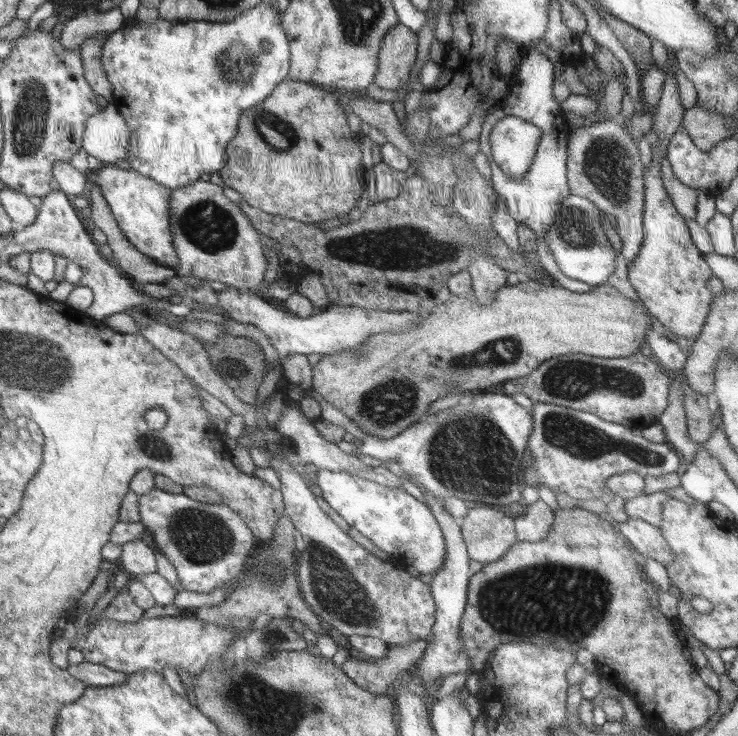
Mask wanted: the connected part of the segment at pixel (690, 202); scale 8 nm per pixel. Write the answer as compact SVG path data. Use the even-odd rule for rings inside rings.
M665 156L661 163L661 178L664 189L683 219L693 221L697 216L696 192L675 178L675 174L670 168L671 165Z

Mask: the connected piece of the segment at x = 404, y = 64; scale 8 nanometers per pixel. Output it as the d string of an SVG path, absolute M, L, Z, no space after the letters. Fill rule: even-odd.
M396 24L392 26L391 30L380 42L379 53L379 70L376 72L375 86L382 88L382 90L400 90L406 89L408 80L410 80L410 72L412 72L412 64L416 62L416 34L403 24Z

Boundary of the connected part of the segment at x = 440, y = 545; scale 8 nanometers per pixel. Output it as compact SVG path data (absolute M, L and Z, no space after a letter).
M318 469L316 486L322 492L322 498L344 518L350 527L356 528L360 534L368 537L384 552L396 557L400 565L414 566L422 574L436 573L446 561L446 541L442 530L434 518L430 507L410 495L402 487L384 487L372 479L362 477L361 474L352 474L350 471L331 471Z

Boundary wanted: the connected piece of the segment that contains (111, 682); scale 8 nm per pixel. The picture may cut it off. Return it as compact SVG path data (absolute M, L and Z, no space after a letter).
M84 661L81 664L69 665L67 671L89 687L116 686L129 680L128 674L111 670L102 664Z

